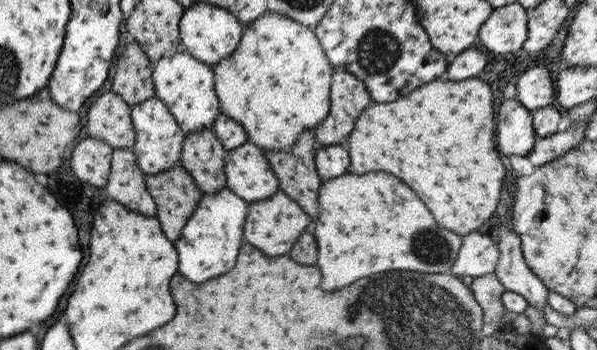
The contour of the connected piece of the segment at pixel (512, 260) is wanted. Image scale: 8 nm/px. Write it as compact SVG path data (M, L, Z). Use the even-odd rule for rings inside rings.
M505 227L502 229L503 235L495 242L499 256L494 275L505 291L522 296L528 306L542 311L546 304L548 290L525 264L519 237L511 229L506 230Z

